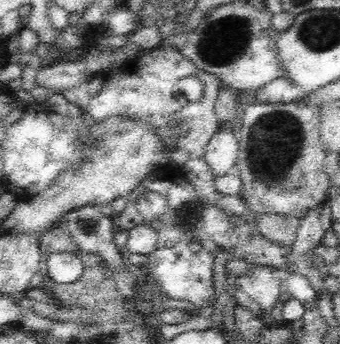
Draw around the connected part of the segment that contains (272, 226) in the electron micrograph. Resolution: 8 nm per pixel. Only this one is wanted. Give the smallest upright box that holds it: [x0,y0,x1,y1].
[253,213,304,247]

